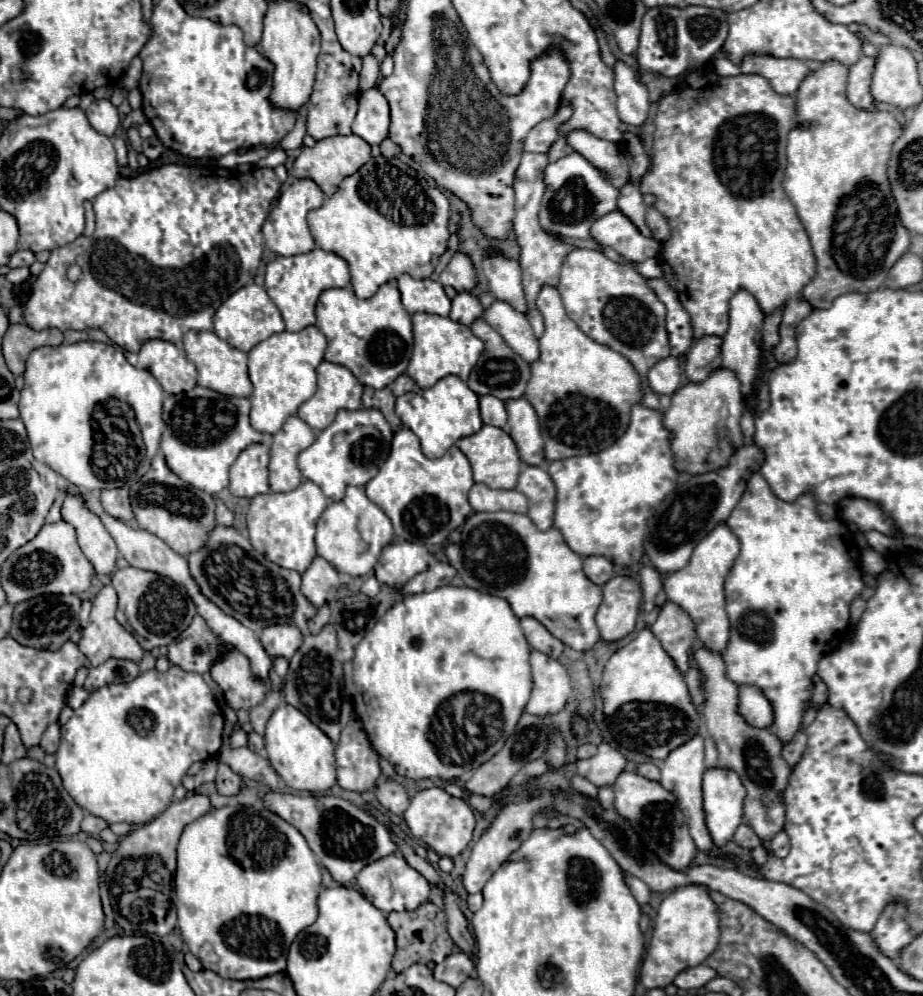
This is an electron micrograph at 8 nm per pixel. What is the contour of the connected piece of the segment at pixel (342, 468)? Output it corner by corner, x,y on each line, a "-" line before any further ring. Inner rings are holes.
358,409
358,411
338,411
334,423
320,431
316,441
298,455
300,473
314,481
326,497
332,501
342,499
348,485
364,487
382,467
390,455
392,429
378,409

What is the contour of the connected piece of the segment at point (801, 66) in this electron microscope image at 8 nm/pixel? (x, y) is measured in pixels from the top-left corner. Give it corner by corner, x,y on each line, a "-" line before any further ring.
766,55
746,57
740,65
744,75
762,75
780,95
796,95
806,77
806,63
800,59
776,59

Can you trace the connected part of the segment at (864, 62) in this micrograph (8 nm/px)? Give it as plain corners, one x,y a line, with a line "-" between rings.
860,57
848,69
848,101
866,111
874,111
874,99
870,95
870,79
874,71
874,57

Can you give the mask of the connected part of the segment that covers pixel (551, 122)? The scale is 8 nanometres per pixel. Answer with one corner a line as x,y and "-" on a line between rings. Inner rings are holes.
562,107
554,117
544,119
542,123
538,123
528,137
524,139
524,149
526,151
534,151
534,153
546,153
550,149
550,145
556,139
556,127
558,123
564,123
570,117
570,107

